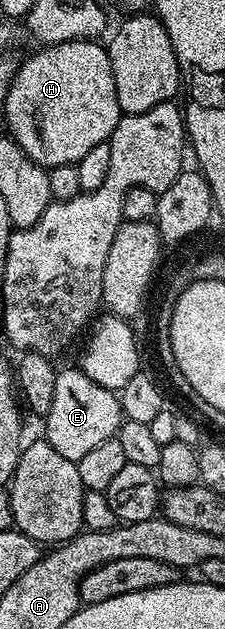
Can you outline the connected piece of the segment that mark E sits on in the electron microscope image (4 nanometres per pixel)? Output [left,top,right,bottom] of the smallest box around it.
[45,366,124,463]

